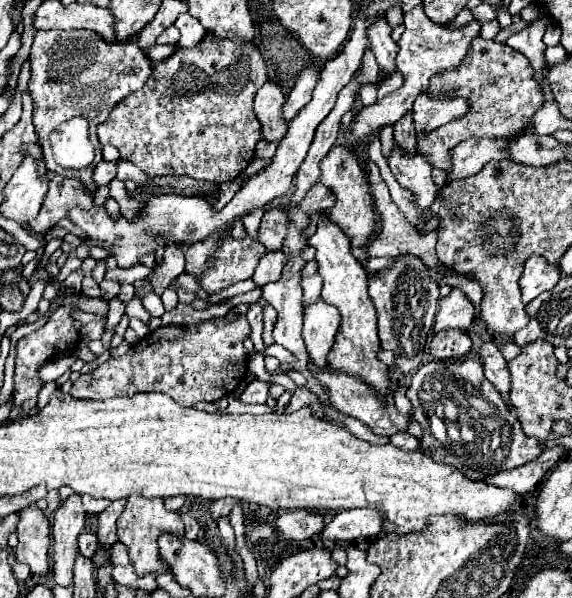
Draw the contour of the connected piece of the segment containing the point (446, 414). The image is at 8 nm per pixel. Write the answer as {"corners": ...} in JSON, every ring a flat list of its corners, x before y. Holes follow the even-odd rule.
{"corners":[[477,359,431,361,421,365,407,389,413,405,413,419,423,427,421,449,431,451,437,463,449,463,469,479,487,479,537,459,543,453,537,437,523,433,515,413,505,405,501,393,485,379],[431,429,447,429,445,439,437,439]]}

